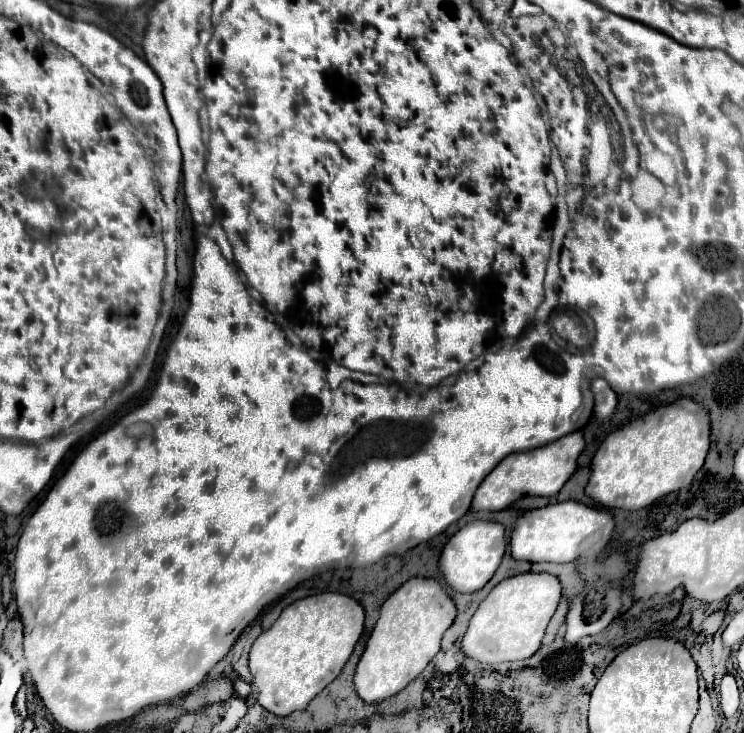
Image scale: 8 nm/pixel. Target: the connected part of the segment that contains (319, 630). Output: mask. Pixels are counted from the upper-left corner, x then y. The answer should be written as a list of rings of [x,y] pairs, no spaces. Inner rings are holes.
[[[320,593],[286,607],[276,623],[254,641],[250,651],[250,673],[258,689],[258,703],[280,717],[306,709],[340,675],[362,631],[362,605],[342,593]]]

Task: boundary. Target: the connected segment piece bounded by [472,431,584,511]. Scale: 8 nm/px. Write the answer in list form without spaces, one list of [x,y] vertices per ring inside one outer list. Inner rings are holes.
[[[574,431],[550,445],[508,455],[482,481],[482,485],[478,487],[474,495],[472,509],[474,511],[502,511],[526,495],[542,495],[542,497],[556,495],[564,487],[564,483],[570,479],[570,475],[576,471],[578,457],[582,451],[584,451],[582,431]]]

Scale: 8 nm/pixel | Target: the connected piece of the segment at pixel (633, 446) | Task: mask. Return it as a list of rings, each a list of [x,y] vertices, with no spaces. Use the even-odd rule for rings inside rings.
[[[688,397],[676,399],[670,405],[662,405],[642,417],[632,419],[628,425],[610,433],[604,439],[604,443],[600,445],[600,449],[596,451],[596,455],[592,459],[592,475],[590,475],[586,493],[594,501],[602,503],[604,507],[620,507],[620,509],[630,509],[630,511],[648,507],[656,499],[690,485],[694,475],[704,465],[708,449],[710,449],[708,411],[704,409],[704,405],[700,405],[694,399],[688,399]]]

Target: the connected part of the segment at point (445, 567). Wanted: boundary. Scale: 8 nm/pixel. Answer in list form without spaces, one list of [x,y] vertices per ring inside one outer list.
[[[472,521],[466,527],[462,527],[456,535],[452,535],[450,541],[446,543],[440,557],[440,571],[452,589],[460,593],[472,593],[482,589],[490,581],[504,553],[506,553],[504,525],[496,521]]]

